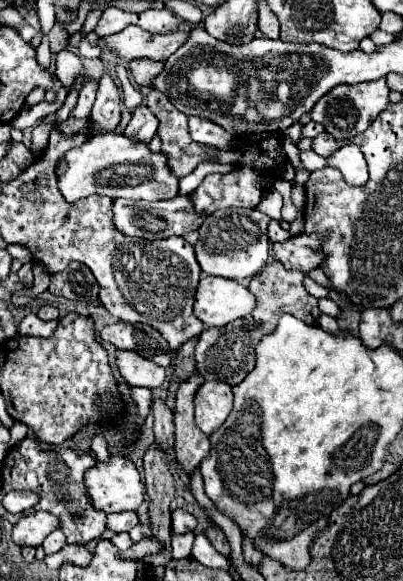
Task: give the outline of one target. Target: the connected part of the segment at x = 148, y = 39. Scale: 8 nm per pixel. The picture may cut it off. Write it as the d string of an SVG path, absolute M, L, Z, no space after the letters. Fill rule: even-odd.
M127 25L123 31L97 39L97 47L109 49L113 55L121 57L123 61L131 61L137 57L149 57L155 61L167 59L173 55L185 41L189 33L175 31L169 35L155 35L137 25Z

